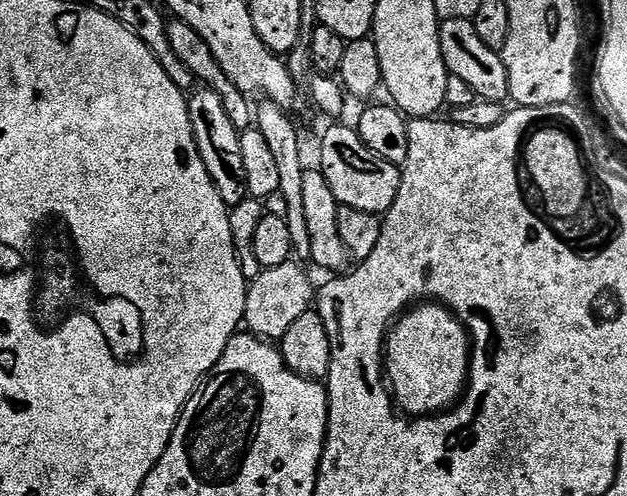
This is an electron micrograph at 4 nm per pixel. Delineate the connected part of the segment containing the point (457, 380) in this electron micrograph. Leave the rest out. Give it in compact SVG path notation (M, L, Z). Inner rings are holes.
M425 301L395 320L384 348L386 383L395 406L405 416L438 415L456 406L468 386L472 341L468 330L443 303Z

